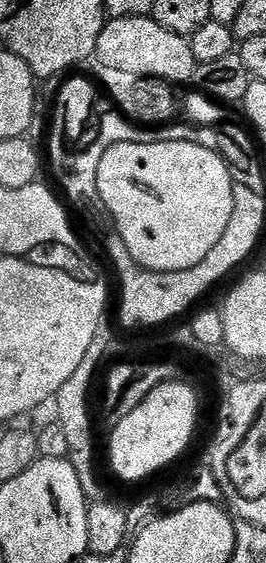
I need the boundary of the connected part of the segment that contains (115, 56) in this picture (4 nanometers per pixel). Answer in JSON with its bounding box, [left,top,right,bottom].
[95,16,198,83]

